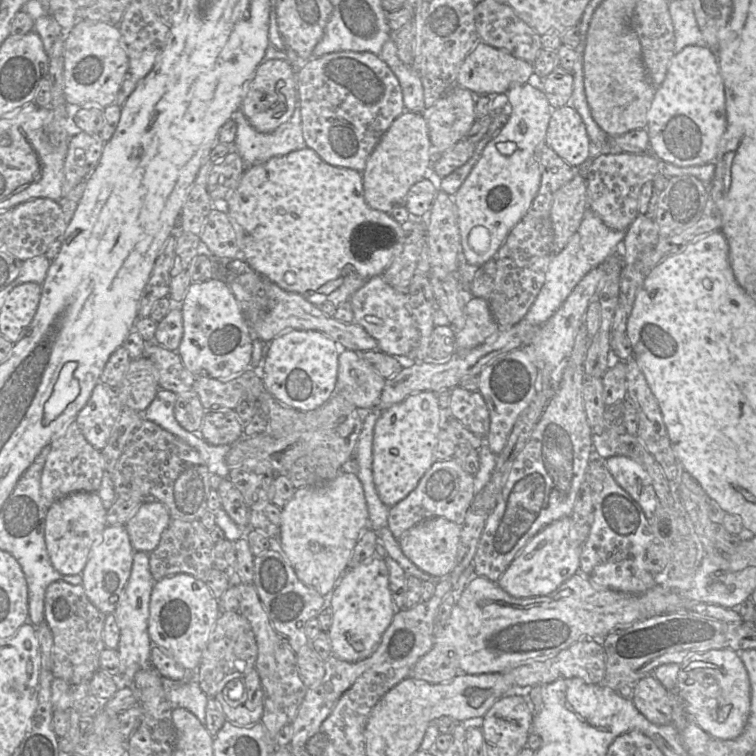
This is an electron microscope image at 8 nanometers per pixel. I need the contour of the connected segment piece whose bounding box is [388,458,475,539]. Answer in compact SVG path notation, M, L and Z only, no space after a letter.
M454 458L435 461L417 487L406 498L390 508L388 527L394 537L401 538L409 529L432 517L444 517L458 525L463 525L475 496L474 476L466 472Z

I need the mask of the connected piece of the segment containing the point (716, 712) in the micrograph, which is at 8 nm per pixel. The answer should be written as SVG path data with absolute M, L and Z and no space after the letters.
M724 648L690 654L679 665L675 692L682 699L687 714L711 737L735 739L743 732L751 708L751 687L747 670L737 651Z

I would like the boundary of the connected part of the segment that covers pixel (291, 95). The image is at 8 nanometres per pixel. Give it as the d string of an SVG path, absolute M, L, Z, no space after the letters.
M286 60L263 61L245 89L240 106L250 125L260 133L271 133L290 120L297 104L296 71Z

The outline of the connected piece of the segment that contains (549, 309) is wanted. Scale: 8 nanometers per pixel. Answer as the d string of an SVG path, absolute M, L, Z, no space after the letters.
M587 208L580 226L567 245L559 253L552 256L545 281L524 319L532 325L539 326L546 322L590 270L602 264L611 254L617 252L619 247L622 246L621 242L624 241L625 234L626 230L619 231L607 227L598 215Z

